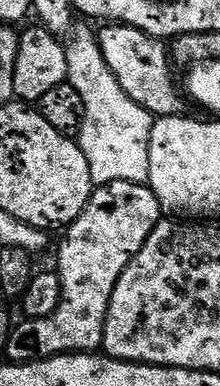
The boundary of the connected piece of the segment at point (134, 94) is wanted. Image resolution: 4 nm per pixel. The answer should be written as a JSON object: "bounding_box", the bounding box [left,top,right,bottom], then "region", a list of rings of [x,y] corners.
{"bounding_box":[97,23,181,119],"region":[[[108,23],[99,29],[97,43],[122,91],[156,119],[177,116],[181,112],[180,93],[174,85],[173,66],[165,44],[159,38],[147,37],[144,32],[129,25]]]}

